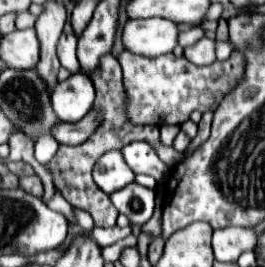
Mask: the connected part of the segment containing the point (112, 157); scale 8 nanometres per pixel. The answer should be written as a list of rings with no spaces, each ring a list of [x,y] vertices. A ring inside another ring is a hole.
[[[115,150],[115,152],[103,154],[97,160],[97,164],[93,168],[93,180],[103,192],[111,194],[111,192],[131,184],[135,180],[135,174],[123,160],[121,150]]]

